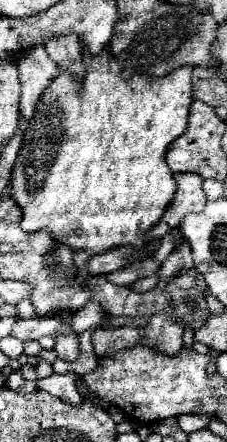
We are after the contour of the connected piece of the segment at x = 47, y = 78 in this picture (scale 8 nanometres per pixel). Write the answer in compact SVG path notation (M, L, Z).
M36 47L28 51L18 65L20 83L22 83L22 97L20 97L20 113L24 119L32 119L32 113L42 97L42 91L56 79L60 73L56 63L48 59L44 47Z

